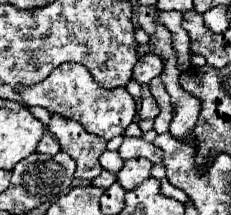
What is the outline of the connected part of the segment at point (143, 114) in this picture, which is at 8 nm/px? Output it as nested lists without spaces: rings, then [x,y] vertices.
[[[150,96],[150,98],[144,98],[144,100],[142,100],[140,110],[138,110],[138,116],[140,116],[142,120],[146,120],[146,118],[156,118],[158,112],[160,112],[160,108],[158,108],[156,100]]]

